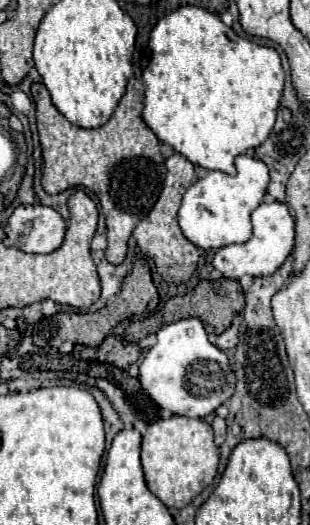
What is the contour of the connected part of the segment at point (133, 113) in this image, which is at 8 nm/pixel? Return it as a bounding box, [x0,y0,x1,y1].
[32,78,166,264]

